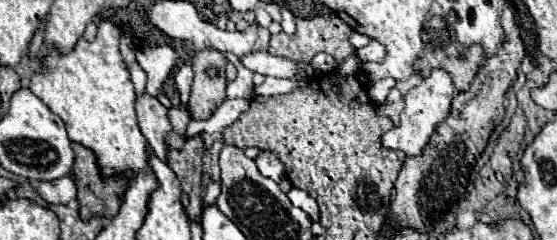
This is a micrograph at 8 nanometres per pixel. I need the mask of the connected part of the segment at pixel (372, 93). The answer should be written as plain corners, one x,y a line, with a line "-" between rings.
383,78
383,80
377,80
377,84
371,84
369,88
369,98
377,104
383,104
389,90
395,86
395,80
393,78

